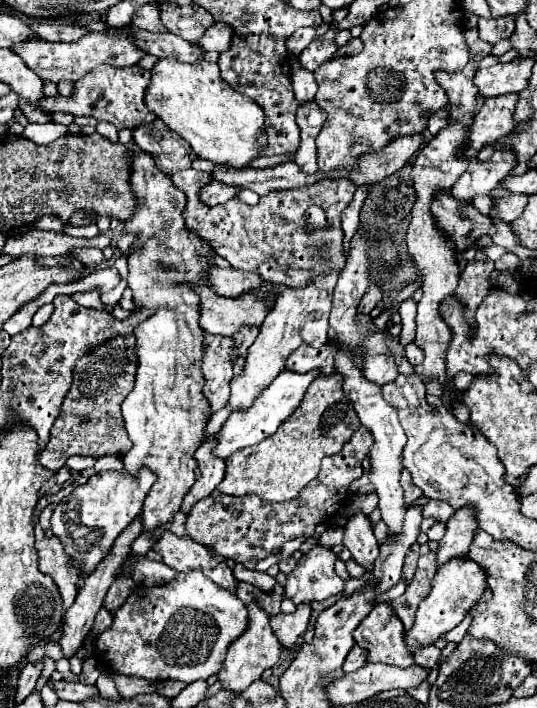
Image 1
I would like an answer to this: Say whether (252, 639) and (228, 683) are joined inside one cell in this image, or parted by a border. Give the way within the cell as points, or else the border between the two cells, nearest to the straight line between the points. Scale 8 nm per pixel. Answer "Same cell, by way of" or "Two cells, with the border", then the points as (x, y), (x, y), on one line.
Same cell, by way of (244, 641)

